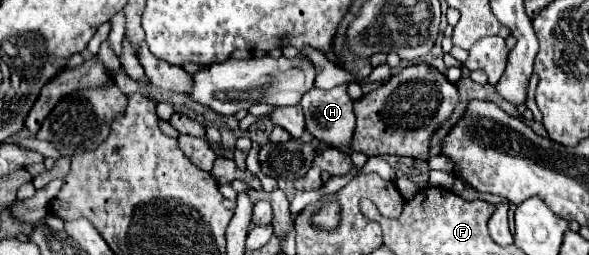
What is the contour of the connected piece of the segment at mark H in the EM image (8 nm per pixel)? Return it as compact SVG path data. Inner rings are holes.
M339 84L335 88L329 90L321 90L317 86L313 86L303 98L301 98L301 108L305 112L305 120L307 120L307 130L323 142L329 142L333 148L345 150L347 154L351 154L351 160L355 166L365 166L367 156L361 152L351 152L349 150L349 138L353 136L353 126L355 126L355 114L353 114L353 100L347 94L347 84Z

